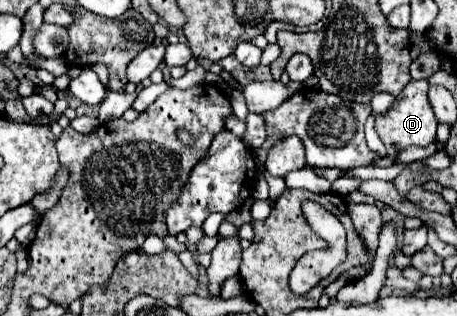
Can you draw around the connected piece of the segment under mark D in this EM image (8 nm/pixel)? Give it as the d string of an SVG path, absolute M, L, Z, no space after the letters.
M410 81L404 91L396 97L392 107L386 113L376 115L374 129L378 131L380 139L386 145L388 157L396 157L396 153L408 145L420 145L426 147L432 141L436 141L436 119L432 113L432 105L428 101L428 81Z

